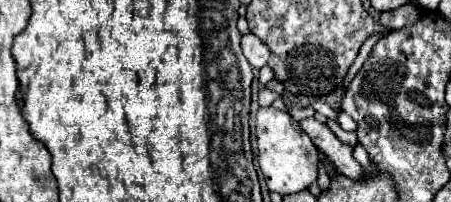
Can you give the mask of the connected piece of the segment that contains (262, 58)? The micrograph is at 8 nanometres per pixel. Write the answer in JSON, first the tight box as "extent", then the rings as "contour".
{"extent":[242,34,270,70],"contour":[[[254,34],[242,36],[242,52],[254,70],[262,68],[270,58],[270,50],[266,48],[266,44],[260,44],[260,40]]]}

